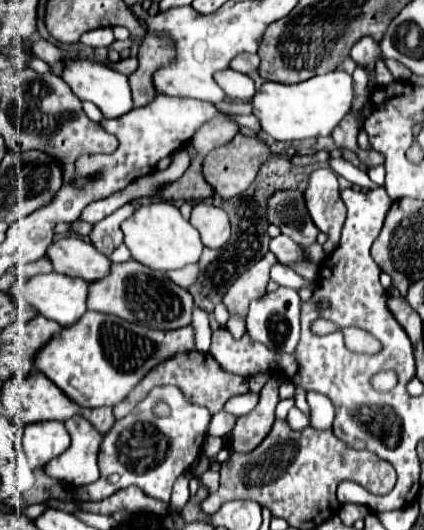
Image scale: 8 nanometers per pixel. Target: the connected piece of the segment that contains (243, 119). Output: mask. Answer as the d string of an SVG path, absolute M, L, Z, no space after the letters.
M232 115L240 127L250 127L254 133L260 133L260 121L254 115Z

